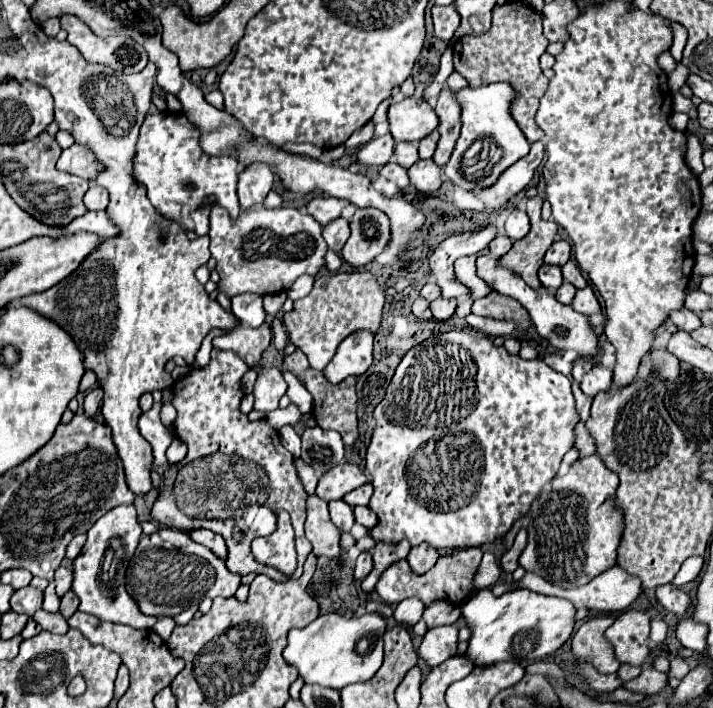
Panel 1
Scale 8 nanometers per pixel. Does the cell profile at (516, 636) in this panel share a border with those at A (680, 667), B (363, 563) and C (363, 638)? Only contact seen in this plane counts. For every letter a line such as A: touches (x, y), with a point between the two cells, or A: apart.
A: apart
B: apart
C: apart

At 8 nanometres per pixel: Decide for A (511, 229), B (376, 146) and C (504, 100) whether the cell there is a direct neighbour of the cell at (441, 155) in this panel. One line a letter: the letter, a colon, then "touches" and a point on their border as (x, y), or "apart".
A: apart
B: apart
C: touches (460, 127)

